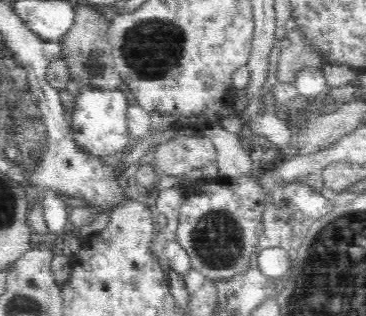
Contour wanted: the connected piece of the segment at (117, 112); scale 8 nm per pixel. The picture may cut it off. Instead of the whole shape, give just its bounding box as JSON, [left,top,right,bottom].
[71,87,134,157]

